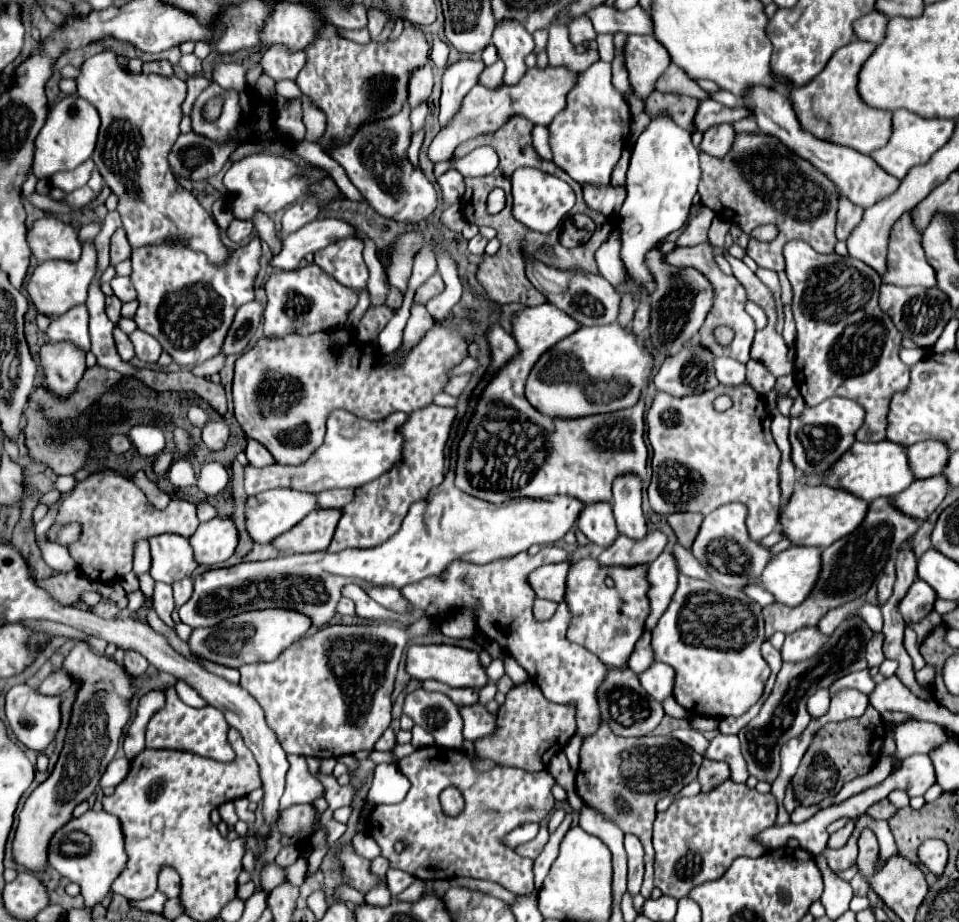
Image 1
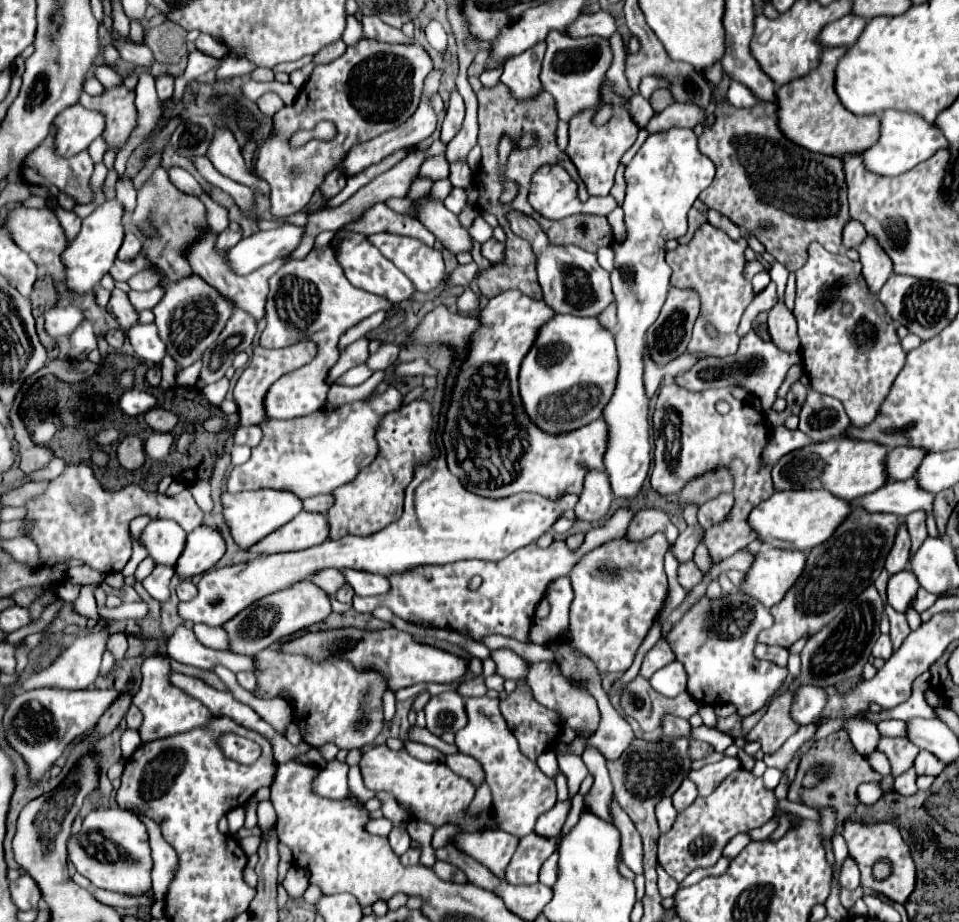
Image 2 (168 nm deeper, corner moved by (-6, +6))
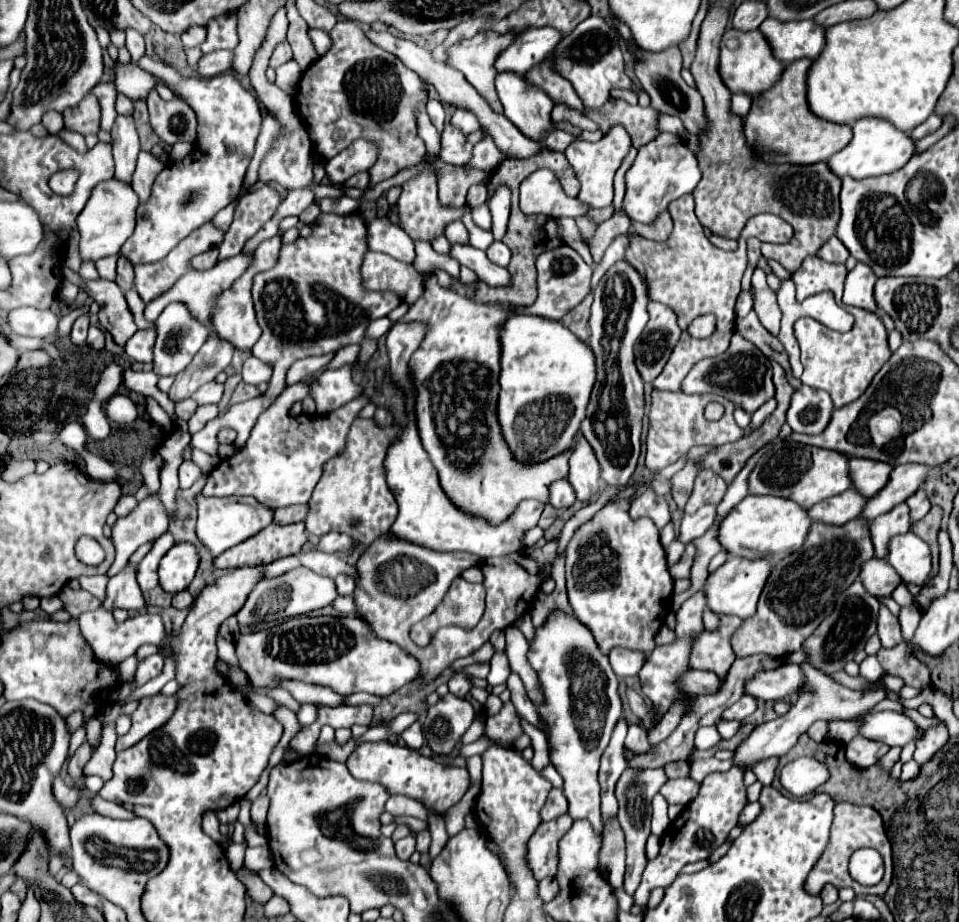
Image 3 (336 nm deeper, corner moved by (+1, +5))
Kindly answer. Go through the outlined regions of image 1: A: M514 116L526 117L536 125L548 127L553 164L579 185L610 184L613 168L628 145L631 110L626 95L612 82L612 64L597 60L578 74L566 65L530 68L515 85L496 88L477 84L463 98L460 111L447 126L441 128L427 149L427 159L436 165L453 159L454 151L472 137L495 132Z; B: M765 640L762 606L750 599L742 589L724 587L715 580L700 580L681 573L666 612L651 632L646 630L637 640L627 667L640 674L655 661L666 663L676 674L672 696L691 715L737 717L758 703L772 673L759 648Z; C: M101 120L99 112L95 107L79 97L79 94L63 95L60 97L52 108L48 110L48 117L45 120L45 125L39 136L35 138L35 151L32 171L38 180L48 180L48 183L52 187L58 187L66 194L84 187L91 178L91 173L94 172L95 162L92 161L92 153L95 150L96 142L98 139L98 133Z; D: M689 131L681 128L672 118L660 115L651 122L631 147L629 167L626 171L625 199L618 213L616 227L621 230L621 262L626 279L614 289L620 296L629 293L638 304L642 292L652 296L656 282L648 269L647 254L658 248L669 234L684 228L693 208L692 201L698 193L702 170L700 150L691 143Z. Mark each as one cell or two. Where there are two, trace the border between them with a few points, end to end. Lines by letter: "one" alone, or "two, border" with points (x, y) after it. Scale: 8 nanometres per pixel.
A: two, border (579, 74), (574, 85), (566, 94), (566, 104), (548, 126)
B: two, border (651, 632), (650, 647), (655, 660)
C: two, border (91, 158), (87, 158), (69, 171), (56, 172), (48, 180)
D: one

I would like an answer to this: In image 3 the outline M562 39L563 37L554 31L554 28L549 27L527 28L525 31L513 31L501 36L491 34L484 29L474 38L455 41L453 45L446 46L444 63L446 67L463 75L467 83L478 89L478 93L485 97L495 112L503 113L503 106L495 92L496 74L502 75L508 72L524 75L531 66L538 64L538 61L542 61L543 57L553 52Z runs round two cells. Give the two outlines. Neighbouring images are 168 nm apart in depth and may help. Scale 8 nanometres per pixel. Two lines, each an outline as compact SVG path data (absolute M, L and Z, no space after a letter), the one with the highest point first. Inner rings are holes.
M527 28L519 32L492 62L492 70L502 73L524 73L556 49L563 37L554 28Z
M484 29L484 31L474 36L474 38L455 41L453 45L446 46L444 50L444 63L446 67L452 68L459 74L463 75L463 79L467 83L472 84L474 88L478 89L478 93L485 97L487 103L490 103L493 110L497 113L503 113L503 106L498 99L495 92L495 78L496 73L492 70L492 62L503 47L509 45L510 41L516 37L519 31L513 31L506 35L495 35Z

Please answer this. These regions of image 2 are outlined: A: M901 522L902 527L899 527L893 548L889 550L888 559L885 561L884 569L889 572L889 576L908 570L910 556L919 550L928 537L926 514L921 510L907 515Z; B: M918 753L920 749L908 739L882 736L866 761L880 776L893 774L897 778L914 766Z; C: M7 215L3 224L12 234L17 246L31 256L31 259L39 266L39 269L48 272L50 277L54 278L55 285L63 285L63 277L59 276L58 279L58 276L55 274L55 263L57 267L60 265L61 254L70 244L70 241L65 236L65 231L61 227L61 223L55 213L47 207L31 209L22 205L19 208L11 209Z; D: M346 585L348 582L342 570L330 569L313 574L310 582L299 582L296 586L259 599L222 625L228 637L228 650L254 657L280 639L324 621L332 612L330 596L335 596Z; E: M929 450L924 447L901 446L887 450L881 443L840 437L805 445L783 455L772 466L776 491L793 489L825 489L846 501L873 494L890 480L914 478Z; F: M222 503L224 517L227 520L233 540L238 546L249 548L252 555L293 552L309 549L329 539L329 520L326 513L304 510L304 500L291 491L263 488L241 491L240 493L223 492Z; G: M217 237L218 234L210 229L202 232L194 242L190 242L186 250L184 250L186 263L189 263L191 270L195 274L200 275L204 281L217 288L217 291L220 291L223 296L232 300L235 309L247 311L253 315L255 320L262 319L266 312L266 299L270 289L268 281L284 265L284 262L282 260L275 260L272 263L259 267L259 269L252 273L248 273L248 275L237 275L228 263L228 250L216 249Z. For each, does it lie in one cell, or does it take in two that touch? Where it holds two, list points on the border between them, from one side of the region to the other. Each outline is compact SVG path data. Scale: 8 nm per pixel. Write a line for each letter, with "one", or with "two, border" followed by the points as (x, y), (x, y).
A: two, border (902, 524), (908, 533), (910, 555)
B: two, border (875, 750), (879, 750), (886, 757), (892, 773)
C: one
D: two, border (310, 581), (320, 587), (330, 595)
E: two, border (888, 450), (885, 457), (885, 469), (890, 479)
F: two, border (304, 510), (283, 526), (279, 526), (255, 542), (249, 548)
G: one

